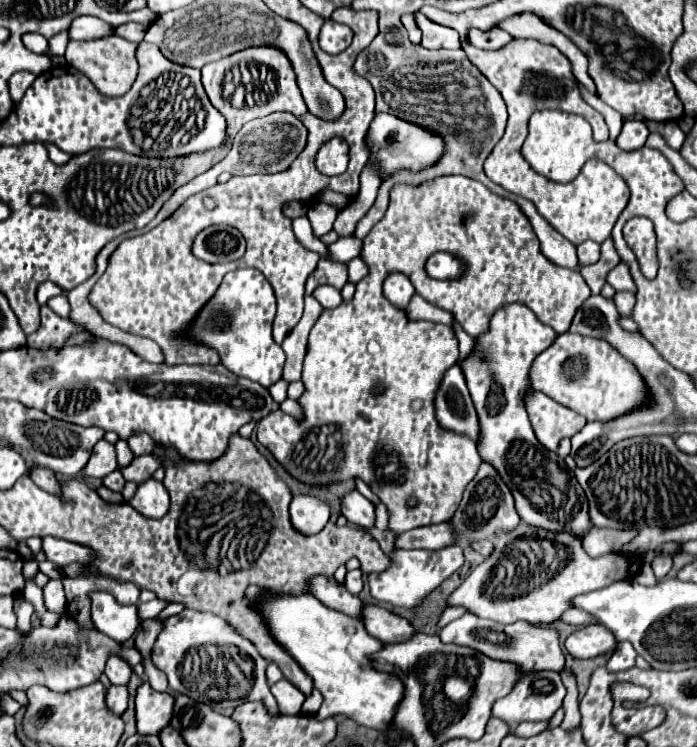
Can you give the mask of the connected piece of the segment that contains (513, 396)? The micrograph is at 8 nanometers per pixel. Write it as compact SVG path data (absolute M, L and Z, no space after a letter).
M510 303L492 315L488 331L476 337L472 353L466 359L460 359L458 365L480 417L480 457L494 465L510 487L520 519L550 531L586 535L592 527L586 495L564 459L538 443L522 403L530 385L532 361L548 349L554 339L556 333L540 323L532 309L522 303Z

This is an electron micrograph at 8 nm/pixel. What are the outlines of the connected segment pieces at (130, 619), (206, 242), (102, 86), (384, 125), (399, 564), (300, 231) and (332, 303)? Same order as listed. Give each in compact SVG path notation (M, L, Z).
M94 591L92 599L92 623L104 635L124 643L140 627L138 609L134 605L120 605L114 595L104 591Z
M212 225L200 231L192 243L192 253L206 263L236 261L244 255L246 241L242 233L230 225Z
M108 35L94 41L70 41L66 49L66 61L80 69L106 97L120 97L130 91L136 75L138 75L138 61L136 61L136 47L138 43L126 41L118 35Z
M376 113L366 141L368 141L374 161L380 165L382 177L386 177L388 173L392 173L394 169L400 169L400 167L420 171L426 165L432 165L444 149L444 141L438 135L432 135L432 131L426 131L418 125L412 125L408 121L402 121L394 115L384 115L384 113Z
M446 547L442 551L394 549L390 559L392 559L392 563L390 563L388 571L368 575L368 585L370 585L370 593L374 599L396 605L396 607L418 605L430 591L434 591L442 581L446 581L464 563L462 547Z
M306 215L294 219L294 233L296 233L296 237L300 239L300 243L302 243L304 247L316 249L316 253L318 253L322 259L330 259L328 247L326 247L320 239L316 239L316 237L312 235L312 227L310 227Z
M320 285L314 289L312 293L316 297L316 301L324 307L324 309L332 309L338 307L342 303L342 295L340 289L332 287L332 285Z

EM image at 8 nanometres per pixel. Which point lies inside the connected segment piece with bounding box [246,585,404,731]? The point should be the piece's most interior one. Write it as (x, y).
(333, 649)

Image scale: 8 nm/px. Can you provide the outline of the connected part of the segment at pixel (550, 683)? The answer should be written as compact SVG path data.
M556 671L528 673L516 681L516 685L512 687L512 691L506 697L498 699L492 705L492 715L510 723L510 725L514 725L514 723L518 725L522 721L544 721L556 713L556 709L562 705L564 695L566 695L566 689L562 685L560 673L556 673Z

